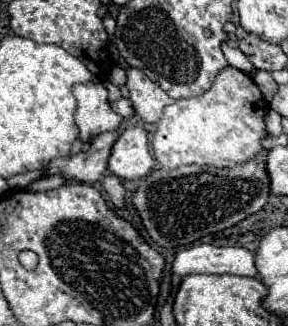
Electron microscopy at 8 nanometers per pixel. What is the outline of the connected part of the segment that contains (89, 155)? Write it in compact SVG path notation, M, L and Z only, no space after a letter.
M119 131L101 133L99 137L93 139L91 147L83 153L83 159L77 159L77 155L53 159L45 167L45 173L47 175L63 173L67 179L77 179L81 183L97 183L99 177L107 171L107 161L117 137Z

